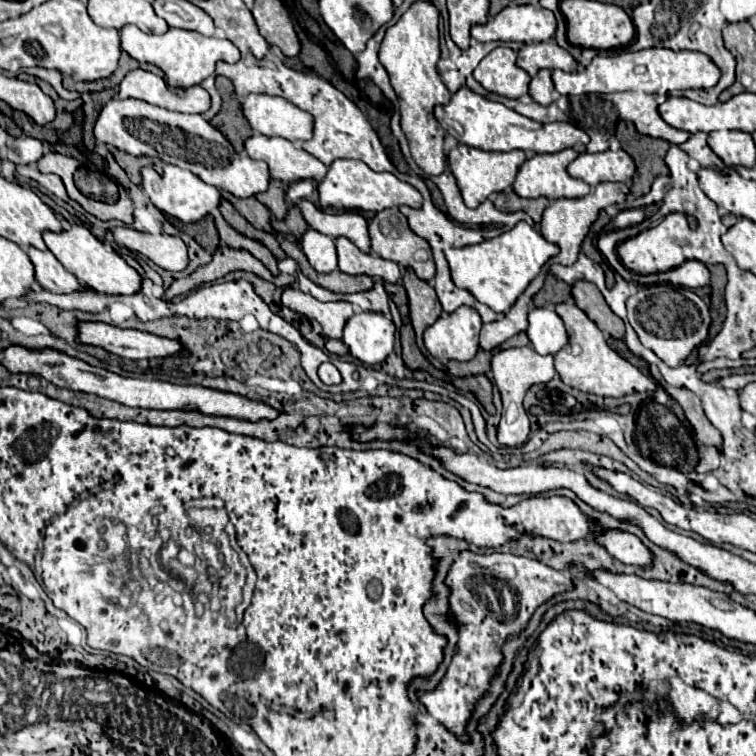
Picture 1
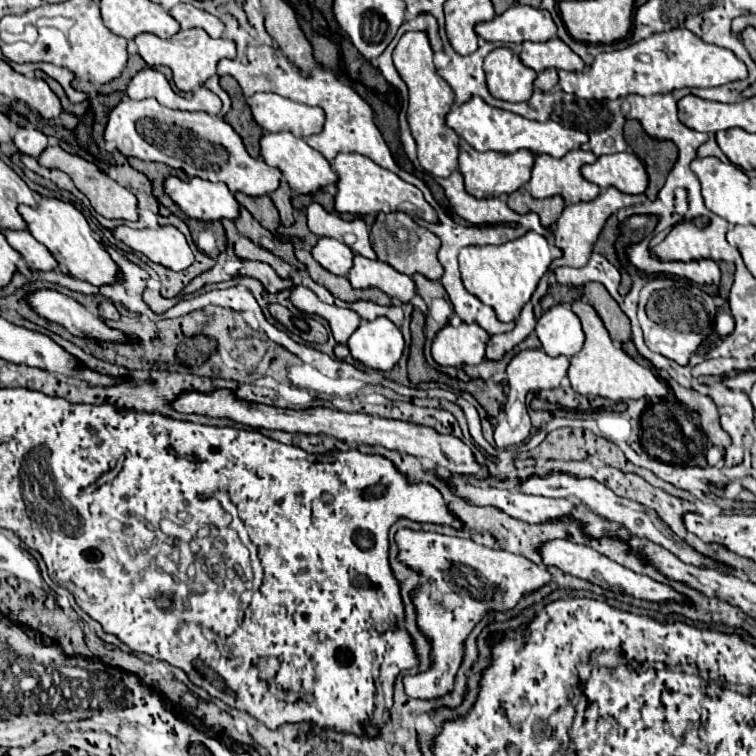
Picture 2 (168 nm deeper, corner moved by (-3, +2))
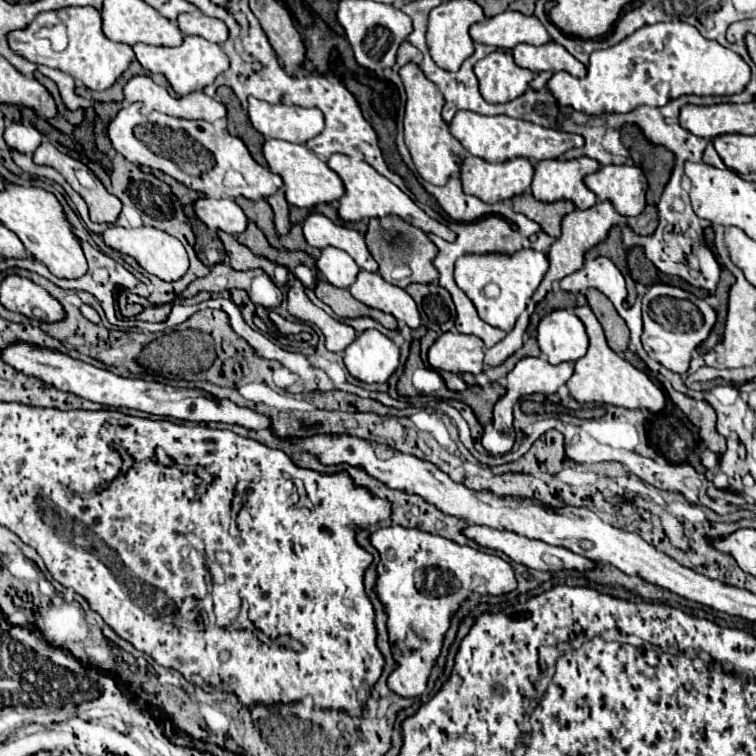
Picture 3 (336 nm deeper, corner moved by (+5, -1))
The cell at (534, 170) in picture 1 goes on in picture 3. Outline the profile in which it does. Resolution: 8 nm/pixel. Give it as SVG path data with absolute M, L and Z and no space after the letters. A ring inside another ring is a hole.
M578 157L570 161L538 161L534 165L532 195L544 203L568 199L578 209L588 209L596 203L596 195L584 185L584 177L594 173L598 167L600 163L590 157Z

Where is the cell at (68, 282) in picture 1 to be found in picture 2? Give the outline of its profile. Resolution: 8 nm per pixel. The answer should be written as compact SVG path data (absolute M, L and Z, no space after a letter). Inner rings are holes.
M4 230L8 244L22 256L28 268L32 270L58 270L54 256L40 244L28 230Z

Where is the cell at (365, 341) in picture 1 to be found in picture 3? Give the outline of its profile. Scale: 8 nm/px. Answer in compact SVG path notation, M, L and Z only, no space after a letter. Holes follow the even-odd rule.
M376 329L358 333L344 351L346 369L352 377L364 383L386 383L396 371L398 359L398 347Z

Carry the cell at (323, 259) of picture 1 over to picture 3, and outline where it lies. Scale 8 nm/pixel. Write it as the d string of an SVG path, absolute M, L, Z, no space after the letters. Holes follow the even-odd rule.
M324 247L320 257L316 259L316 269L322 273L322 277L342 289L348 289L354 279L356 273L360 271L360 267L354 263L354 259L346 253L340 251L336 247Z

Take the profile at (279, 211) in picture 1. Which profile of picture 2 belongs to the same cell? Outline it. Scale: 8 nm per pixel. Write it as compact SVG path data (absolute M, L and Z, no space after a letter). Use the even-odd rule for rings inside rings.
M286 180L280 182L280 188L276 192L270 194L272 202L276 204L278 212L280 212L280 220L284 226L292 226L294 224L294 216L292 216L292 204L290 204L290 198L292 198L292 188L288 186Z

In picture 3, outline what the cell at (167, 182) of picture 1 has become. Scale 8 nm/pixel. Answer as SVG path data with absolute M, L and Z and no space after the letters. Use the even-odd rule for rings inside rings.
M200 197L192 203L194 213L210 229L222 229L230 235L238 235L246 229L248 219L244 211L234 203L234 199L212 199Z

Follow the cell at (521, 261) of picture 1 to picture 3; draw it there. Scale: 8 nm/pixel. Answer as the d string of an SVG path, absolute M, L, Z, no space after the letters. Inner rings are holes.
M534 249L516 251L512 255L504 253L484 253L484 255L464 255L454 265L456 285L470 297L482 321L502 331L510 331L518 319L518 315L526 309L530 297L538 289L544 273L548 271L548 257ZM488 283L498 285L498 297L488 297L484 287Z

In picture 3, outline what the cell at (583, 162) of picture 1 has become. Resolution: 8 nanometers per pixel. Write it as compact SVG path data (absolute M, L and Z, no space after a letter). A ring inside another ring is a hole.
M602 165L584 183L600 201L612 201L620 215L638 215L646 207L646 177L636 165Z

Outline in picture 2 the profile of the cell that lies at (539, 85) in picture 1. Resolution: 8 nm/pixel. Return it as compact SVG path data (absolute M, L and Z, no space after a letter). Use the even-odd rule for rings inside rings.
M548 68L548 70L544 70L542 74L538 74L534 86L540 88L540 90L544 90L544 92L548 92L548 90L552 90L552 86L554 86L556 82L558 82L558 70L556 70L556 68Z

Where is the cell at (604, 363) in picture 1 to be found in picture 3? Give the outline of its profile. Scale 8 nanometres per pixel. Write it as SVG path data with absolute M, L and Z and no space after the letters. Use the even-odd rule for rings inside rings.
M584 305L584 307L576 307L574 313L588 331L590 347L588 347L588 353L574 363L574 373L566 383L566 387L570 389L570 395L580 403L594 401L594 403L610 403L610 405L618 405L618 407L626 407L626 409L644 407L654 413L662 411L664 403L666 403L666 395L662 393L662 389L656 387L646 373L632 367L626 359L622 359L618 353L614 353L608 347L608 343L604 339L604 331L602 331L598 319L594 317L592 309Z

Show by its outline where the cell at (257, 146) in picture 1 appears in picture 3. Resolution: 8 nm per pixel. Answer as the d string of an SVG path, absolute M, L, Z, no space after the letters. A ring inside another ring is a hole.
M268 139L262 147L262 153L268 161L272 173L278 173L284 181L286 199L290 205L296 207L314 207L318 203L332 203L344 195L342 179L324 163L320 161L306 145L296 145L282 139Z

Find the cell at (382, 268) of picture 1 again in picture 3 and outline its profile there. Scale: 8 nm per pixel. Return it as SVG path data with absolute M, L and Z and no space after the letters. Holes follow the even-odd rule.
M360 271L348 291L368 307L376 307L384 313L390 313L412 329L420 325L420 313L414 299L402 287L384 281L378 273Z

